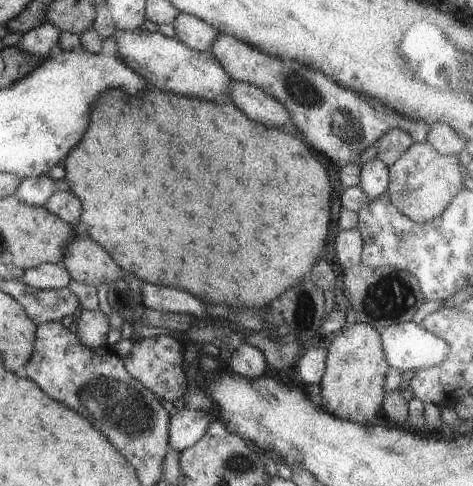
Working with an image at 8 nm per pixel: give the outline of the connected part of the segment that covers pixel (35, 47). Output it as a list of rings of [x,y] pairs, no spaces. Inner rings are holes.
[[[43,22],[36,28],[31,28],[29,32],[23,34],[19,38],[19,42],[15,44],[15,50],[21,54],[29,54],[35,58],[45,58],[49,55],[54,47],[57,47],[61,32],[49,24]]]

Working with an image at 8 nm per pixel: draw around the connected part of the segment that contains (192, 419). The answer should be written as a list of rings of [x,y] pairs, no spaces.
[[[183,409],[168,416],[167,445],[180,452],[201,439],[212,416],[202,410]]]

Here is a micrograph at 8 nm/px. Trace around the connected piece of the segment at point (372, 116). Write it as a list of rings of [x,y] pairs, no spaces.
[[[186,13],[177,14],[172,24],[173,37],[181,40],[184,46],[197,52],[209,49],[230,79],[254,84],[280,102],[289,113],[293,132],[337,166],[356,163],[366,146],[391,129],[403,130],[413,143],[426,140],[426,122],[411,120],[375,100],[371,104],[367,96],[331,82],[317,70],[303,68],[293,60],[279,60],[270,54],[263,54],[234,36],[218,33],[210,24]]]

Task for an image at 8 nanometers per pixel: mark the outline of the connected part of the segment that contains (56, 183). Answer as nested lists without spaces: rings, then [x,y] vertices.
[[[47,175],[33,176],[21,180],[21,184],[15,188],[13,196],[23,204],[43,206],[51,194],[60,191],[68,191],[63,179],[52,180]]]

